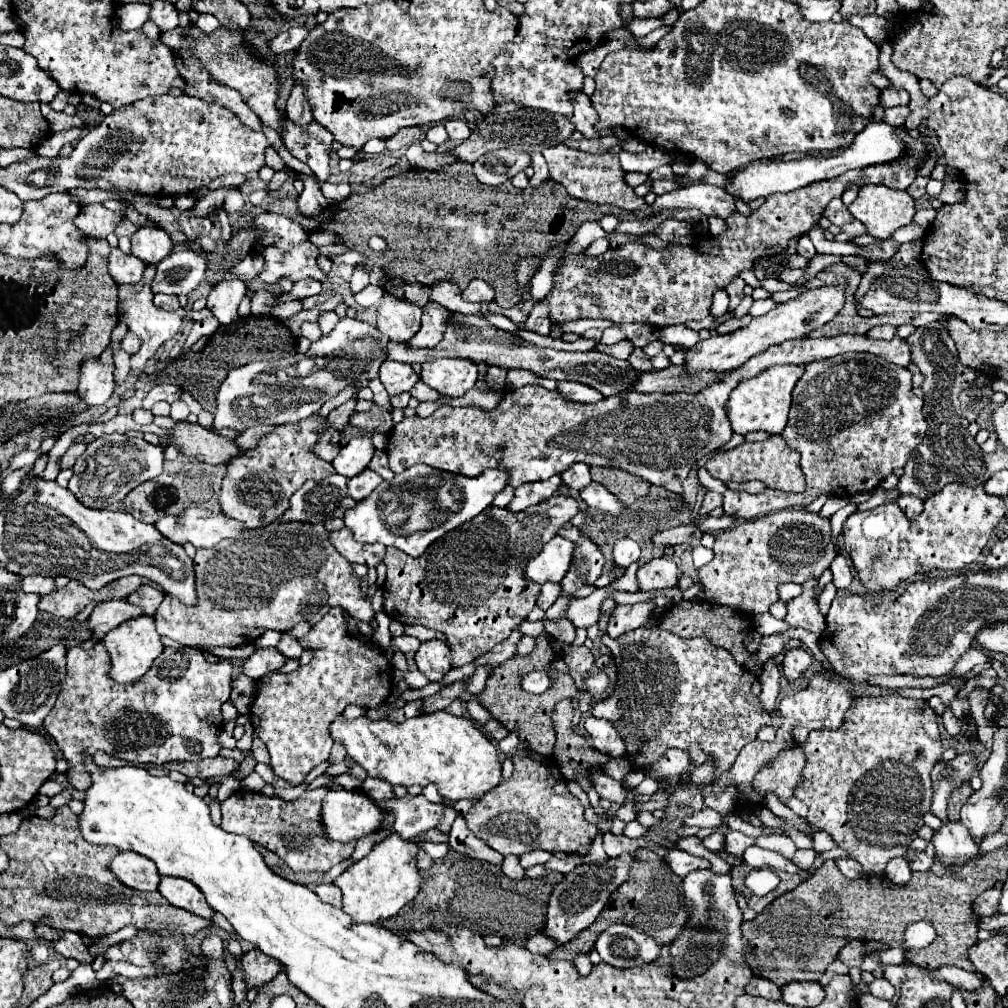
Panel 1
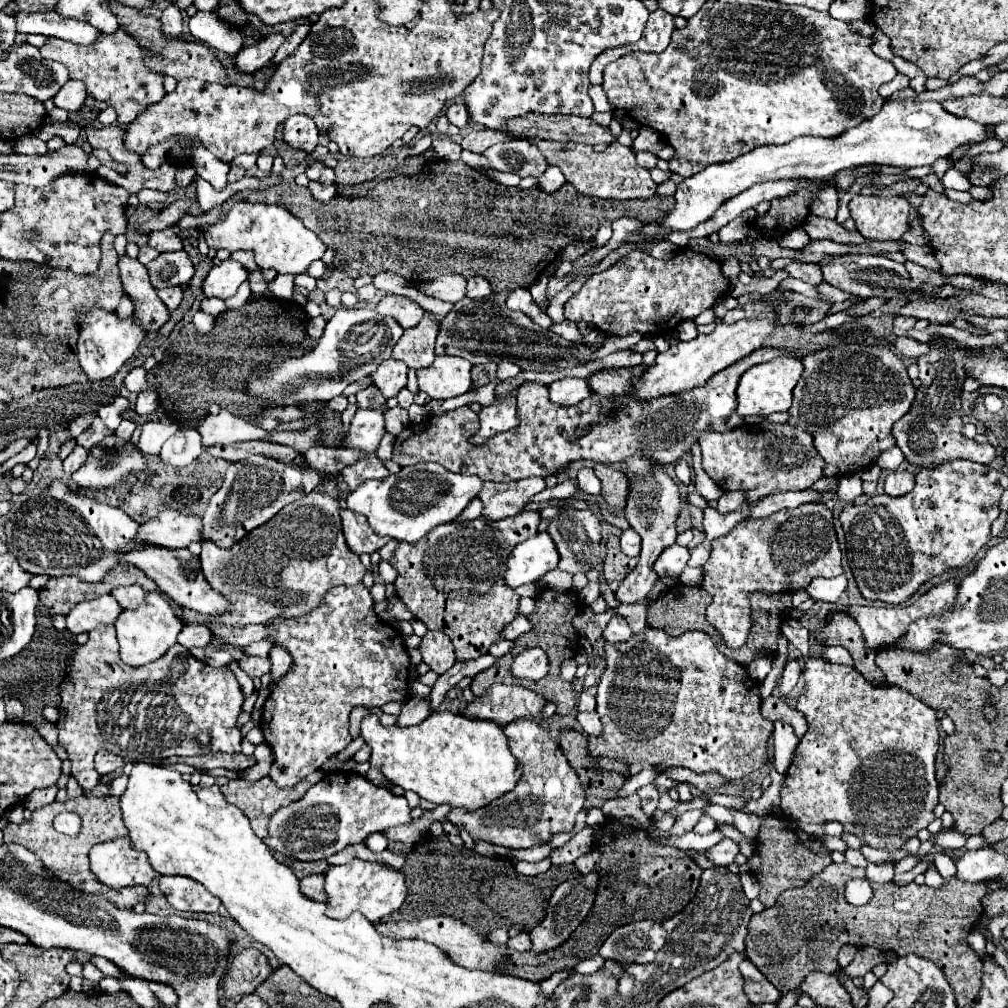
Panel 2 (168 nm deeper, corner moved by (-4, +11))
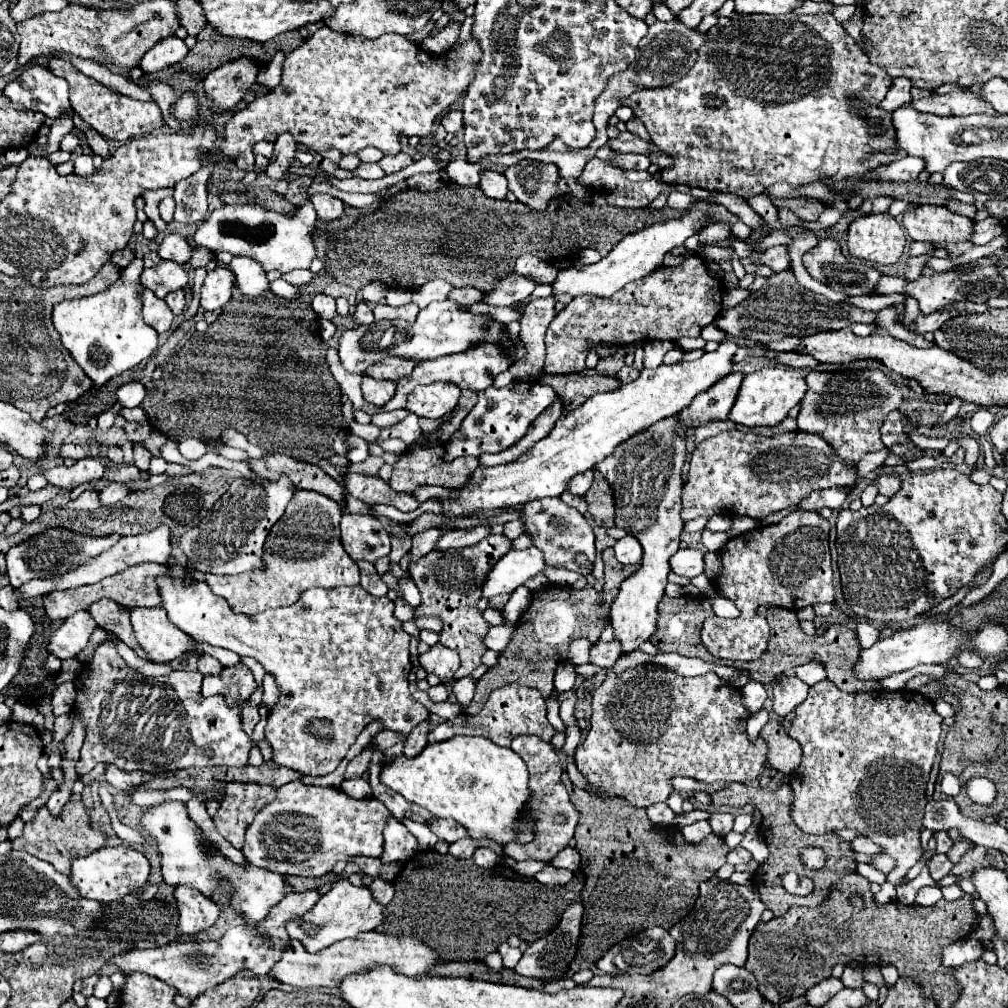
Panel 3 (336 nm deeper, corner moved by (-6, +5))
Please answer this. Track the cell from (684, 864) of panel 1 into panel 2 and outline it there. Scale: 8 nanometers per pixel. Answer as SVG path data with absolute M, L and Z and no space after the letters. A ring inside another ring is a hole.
M724 839L724 841L720 841L718 845L710 847L710 849L706 851L706 857L708 857L708 861L714 863L714 865L730 865L730 863L734 861L736 853L738 853L738 845L736 845L732 839Z

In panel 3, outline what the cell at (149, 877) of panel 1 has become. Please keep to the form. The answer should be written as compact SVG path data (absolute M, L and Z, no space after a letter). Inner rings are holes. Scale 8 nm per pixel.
M118 845L118 847L98 849L86 857L72 859L70 883L78 889L80 897L110 903L110 901L120 901L124 895L142 889L148 879L148 871L150 865L144 853L132 849L130 845Z

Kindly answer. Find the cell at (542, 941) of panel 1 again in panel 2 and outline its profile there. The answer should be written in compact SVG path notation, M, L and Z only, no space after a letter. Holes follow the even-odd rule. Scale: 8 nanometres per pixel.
M526 931L518 933L516 937L512 937L512 939L508 941L508 947L514 949L514 951L528 951L528 949L532 947L532 943L530 943L530 935L528 935Z

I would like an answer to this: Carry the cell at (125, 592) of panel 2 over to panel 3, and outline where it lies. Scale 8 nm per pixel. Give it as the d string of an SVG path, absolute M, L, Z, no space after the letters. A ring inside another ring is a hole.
M100 599L100 601L96 601L96 603L92 603L88 607L88 613L90 613L90 617L94 617L94 621L96 621L96 625L100 629L112 631L128 647L132 647L138 653L138 657L150 661L150 657L144 653L144 649L134 639L134 631L132 631L132 625L130 625L130 615L128 615L130 611L128 609L120 607L118 603L114 603L110 599Z

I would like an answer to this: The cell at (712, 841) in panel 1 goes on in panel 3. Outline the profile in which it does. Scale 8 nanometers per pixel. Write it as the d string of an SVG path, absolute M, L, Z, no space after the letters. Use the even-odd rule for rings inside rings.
M696 821L696 823L686 825L686 827L682 829L682 835L684 835L684 839L686 839L688 843L700 843L700 841L706 839L710 833L712 833L712 829L710 829L710 823L708 823L708 821Z

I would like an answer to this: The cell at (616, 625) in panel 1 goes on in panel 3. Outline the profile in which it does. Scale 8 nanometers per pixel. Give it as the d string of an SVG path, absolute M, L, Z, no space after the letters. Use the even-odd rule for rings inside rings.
M598 641L592 645L592 649L590 649L590 663L592 665L608 669L616 661L618 661L618 645L614 645L614 641L610 641L610 643Z

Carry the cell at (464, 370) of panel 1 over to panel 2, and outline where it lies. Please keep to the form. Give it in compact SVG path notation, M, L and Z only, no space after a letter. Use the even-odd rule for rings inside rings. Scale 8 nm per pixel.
M442 355L426 369L418 369L418 387L432 399L448 399L462 395L470 389L472 363L460 357Z

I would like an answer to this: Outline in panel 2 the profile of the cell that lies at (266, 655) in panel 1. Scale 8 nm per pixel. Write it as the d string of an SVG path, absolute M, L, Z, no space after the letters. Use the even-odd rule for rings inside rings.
M242 655L242 659L238 661L238 665L254 679L254 677L262 677L264 673L270 671L272 663L270 659L262 659L262 657L252 657L252 655Z

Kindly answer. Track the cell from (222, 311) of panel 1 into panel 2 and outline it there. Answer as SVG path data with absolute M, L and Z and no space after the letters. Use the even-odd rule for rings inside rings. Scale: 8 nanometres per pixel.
M222 261L220 265L214 265L208 273L208 277L202 283L202 291L206 297L218 297L218 299L230 299L236 295L240 283L248 277L248 271L238 261Z

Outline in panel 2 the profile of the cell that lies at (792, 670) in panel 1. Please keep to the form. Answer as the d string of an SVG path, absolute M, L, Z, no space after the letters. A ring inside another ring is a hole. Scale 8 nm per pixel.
M792 659L792 661L786 663L786 669L784 669L784 673L780 677L780 683L778 683L778 689L780 689L782 695L788 695L792 691L792 687L796 685L800 673L802 673L802 669L800 669L800 665L798 665L796 659Z

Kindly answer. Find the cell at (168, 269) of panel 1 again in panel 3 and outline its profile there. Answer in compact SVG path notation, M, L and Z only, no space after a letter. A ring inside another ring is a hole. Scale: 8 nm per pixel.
M162 261L158 267L144 269L142 285L156 297L166 297L166 293L184 289L188 285L188 273L174 261Z

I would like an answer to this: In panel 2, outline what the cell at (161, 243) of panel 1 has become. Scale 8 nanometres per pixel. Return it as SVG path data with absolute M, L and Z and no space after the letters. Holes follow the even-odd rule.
M162 229L162 231L152 231L148 233L148 247L164 253L164 251L180 251L182 249L182 239L172 231L172 229Z

